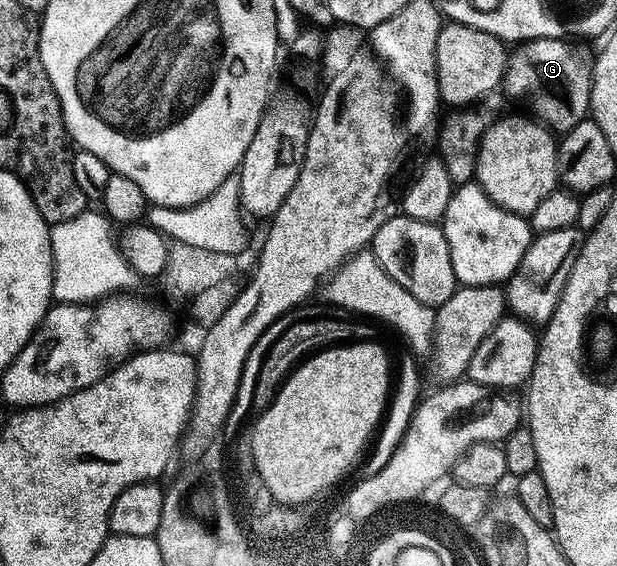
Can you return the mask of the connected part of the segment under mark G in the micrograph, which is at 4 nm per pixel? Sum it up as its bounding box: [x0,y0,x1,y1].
[507,37,595,135]

